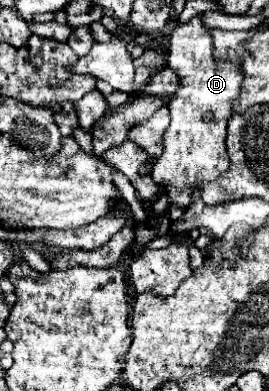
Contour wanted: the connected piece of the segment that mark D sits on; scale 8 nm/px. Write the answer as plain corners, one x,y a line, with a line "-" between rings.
194,16
188,24
174,28
170,36
168,66
180,76
180,88
172,94
170,126
164,132
164,152
152,168
152,180
160,184
160,192
168,196
170,206
186,210
192,202
192,192
204,182
216,180
228,170
230,158
226,154
226,122
232,114
232,104
240,94
242,72
236,54
230,54
230,62
216,64
212,56
212,38
202,26
200,16

